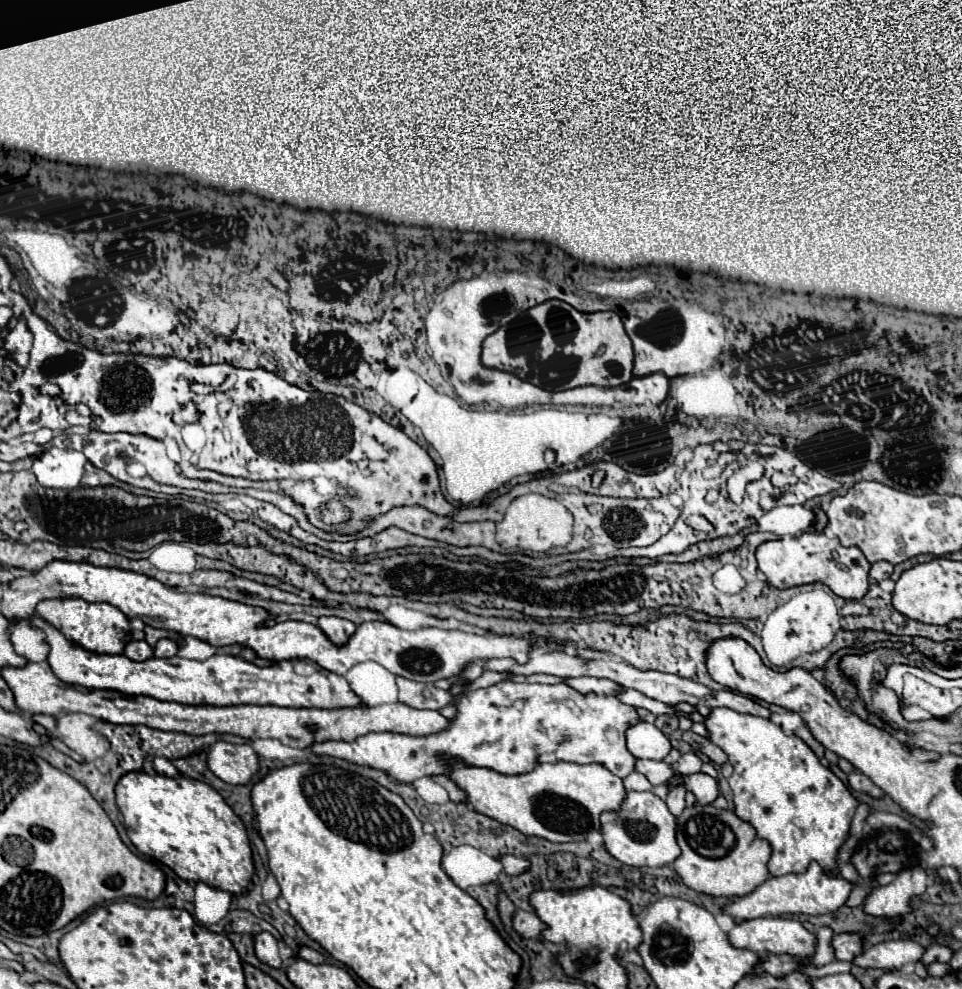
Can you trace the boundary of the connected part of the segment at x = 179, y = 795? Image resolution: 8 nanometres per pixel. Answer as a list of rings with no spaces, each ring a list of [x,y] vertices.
[[[133,771],[133,773],[125,773],[117,781],[115,797],[117,797],[117,807],[125,819],[123,823],[127,835],[141,855],[149,855],[151,859],[171,867],[185,881],[195,881],[195,883],[203,881],[231,895],[239,895],[247,889],[247,883],[255,873],[247,831],[241,819],[233,813],[233,809],[223,801],[223,797],[213,787],[183,775],[165,777],[159,773]]]

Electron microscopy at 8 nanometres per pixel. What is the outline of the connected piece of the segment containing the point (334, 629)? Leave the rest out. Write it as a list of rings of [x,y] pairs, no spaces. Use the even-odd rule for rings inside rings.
[[[329,615],[329,617],[319,617],[317,619],[317,625],[325,631],[325,635],[337,643],[337,645],[343,645],[353,633],[355,633],[355,623],[349,621],[349,619],[343,619],[343,617],[335,617],[335,615]]]

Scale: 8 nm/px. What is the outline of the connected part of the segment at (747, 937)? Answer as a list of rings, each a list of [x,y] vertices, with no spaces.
[[[757,917],[743,923],[735,923],[733,929],[727,933],[729,943],[737,949],[749,949],[755,953],[787,953],[793,957],[811,957],[817,947],[817,939],[809,933],[799,921],[785,919],[785,917]]]

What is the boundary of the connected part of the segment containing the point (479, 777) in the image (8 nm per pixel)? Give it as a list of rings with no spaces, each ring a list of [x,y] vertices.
[[[449,757],[449,779],[465,791],[469,805],[503,825],[509,825],[523,835],[535,835],[547,841],[579,841],[587,829],[599,829],[601,811],[617,811],[625,799],[623,781],[609,773],[603,765],[577,763],[537,763],[529,773],[503,775],[493,769],[465,765]]]

